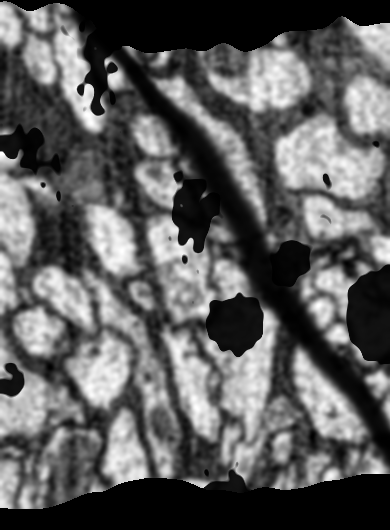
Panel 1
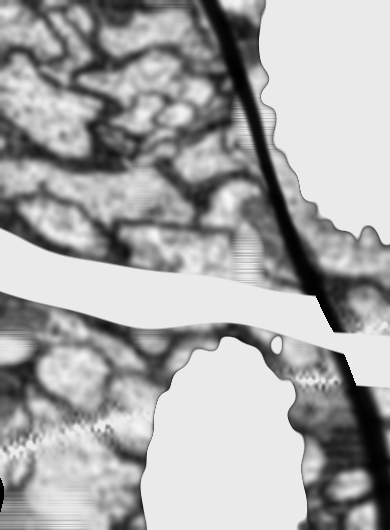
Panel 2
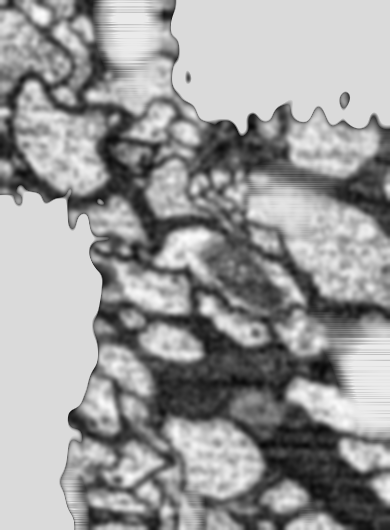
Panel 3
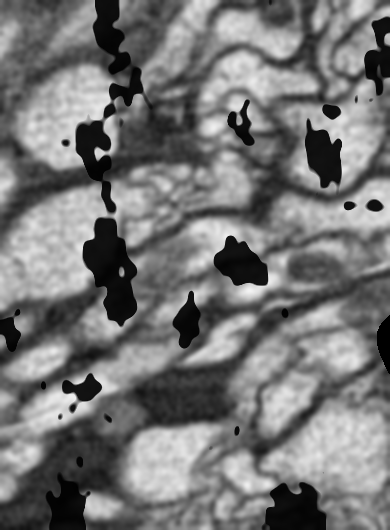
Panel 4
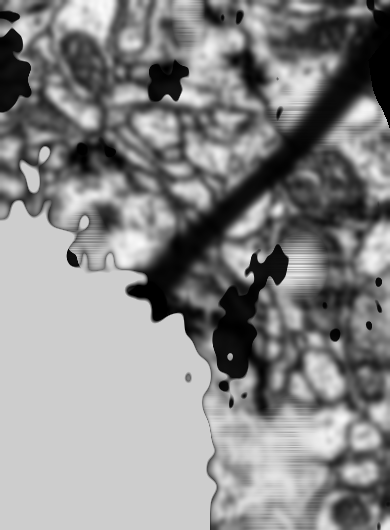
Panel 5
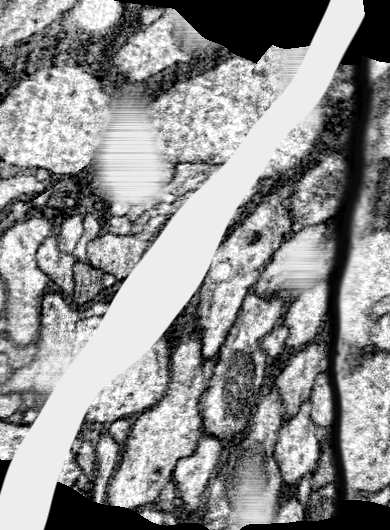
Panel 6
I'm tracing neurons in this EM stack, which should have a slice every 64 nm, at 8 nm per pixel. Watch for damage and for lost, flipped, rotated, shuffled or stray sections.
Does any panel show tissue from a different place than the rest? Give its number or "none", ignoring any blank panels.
5

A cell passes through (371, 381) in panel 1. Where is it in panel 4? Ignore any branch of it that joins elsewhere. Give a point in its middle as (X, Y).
(319, 16)

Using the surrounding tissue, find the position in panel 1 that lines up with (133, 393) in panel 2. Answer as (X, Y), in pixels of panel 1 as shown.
(94, 319)

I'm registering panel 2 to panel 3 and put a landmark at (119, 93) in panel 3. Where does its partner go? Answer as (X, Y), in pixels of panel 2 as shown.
(114, 84)

